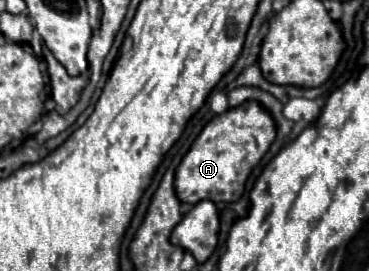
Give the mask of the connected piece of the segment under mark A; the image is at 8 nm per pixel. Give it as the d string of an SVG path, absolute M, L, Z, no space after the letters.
M245 101L237 107L227 109L223 115L213 117L175 171L177 197L183 203L193 205L203 199L215 203L239 201L245 191L245 181L249 173L269 151L275 135L275 119L259 101Z

